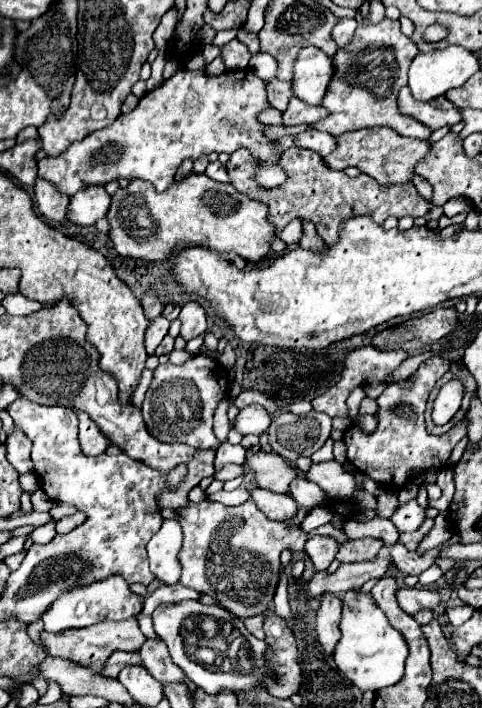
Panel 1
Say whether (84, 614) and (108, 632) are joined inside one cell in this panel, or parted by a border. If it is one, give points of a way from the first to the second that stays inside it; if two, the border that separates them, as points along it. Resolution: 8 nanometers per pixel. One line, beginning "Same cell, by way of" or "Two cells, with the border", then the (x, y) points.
Two cells, with the border (43, 630), (49, 634), (56, 634), (60, 631), (91, 627), (99, 622), (120, 622), (135, 617)

